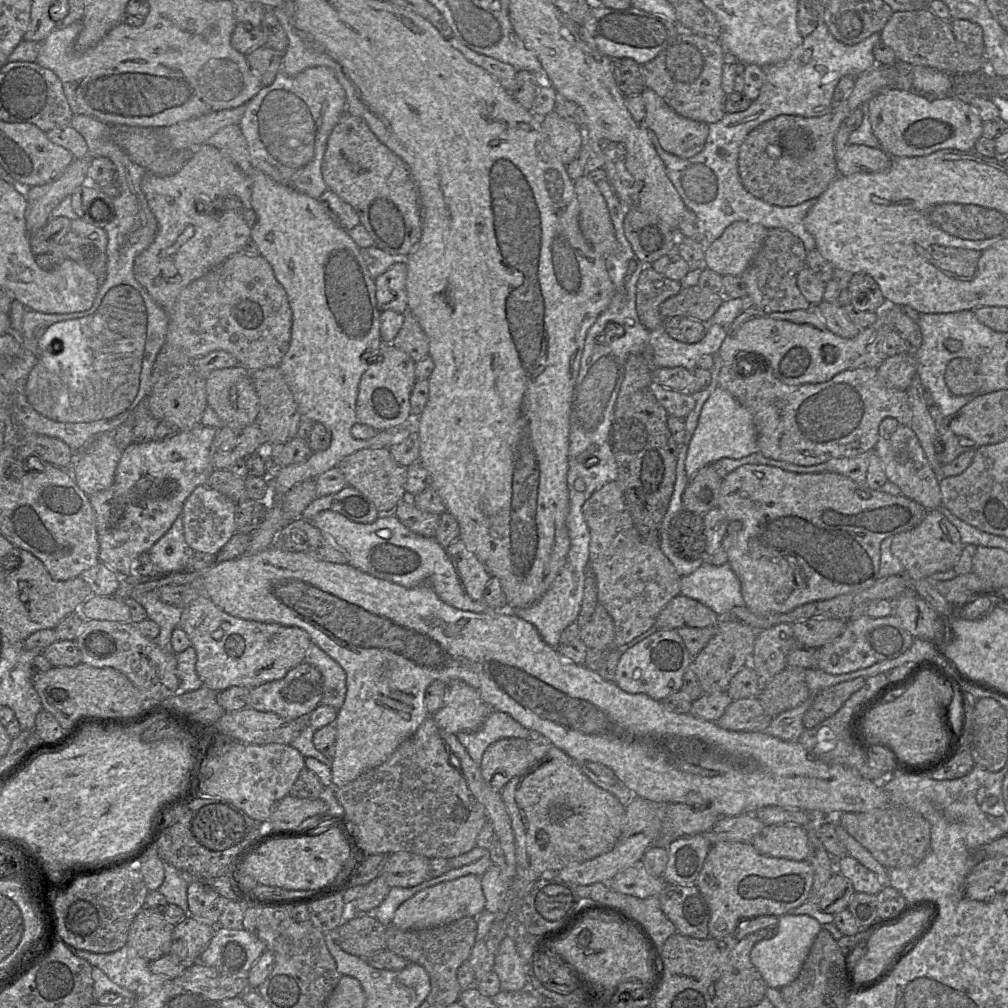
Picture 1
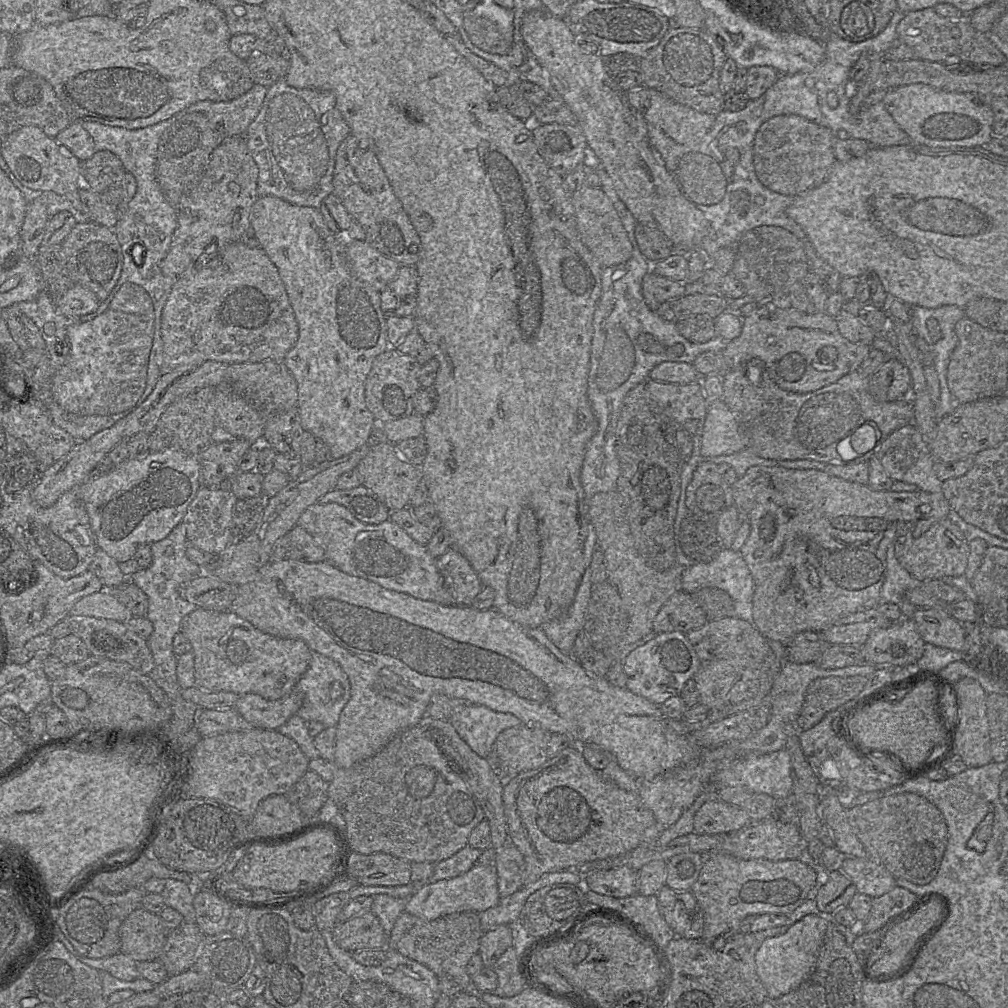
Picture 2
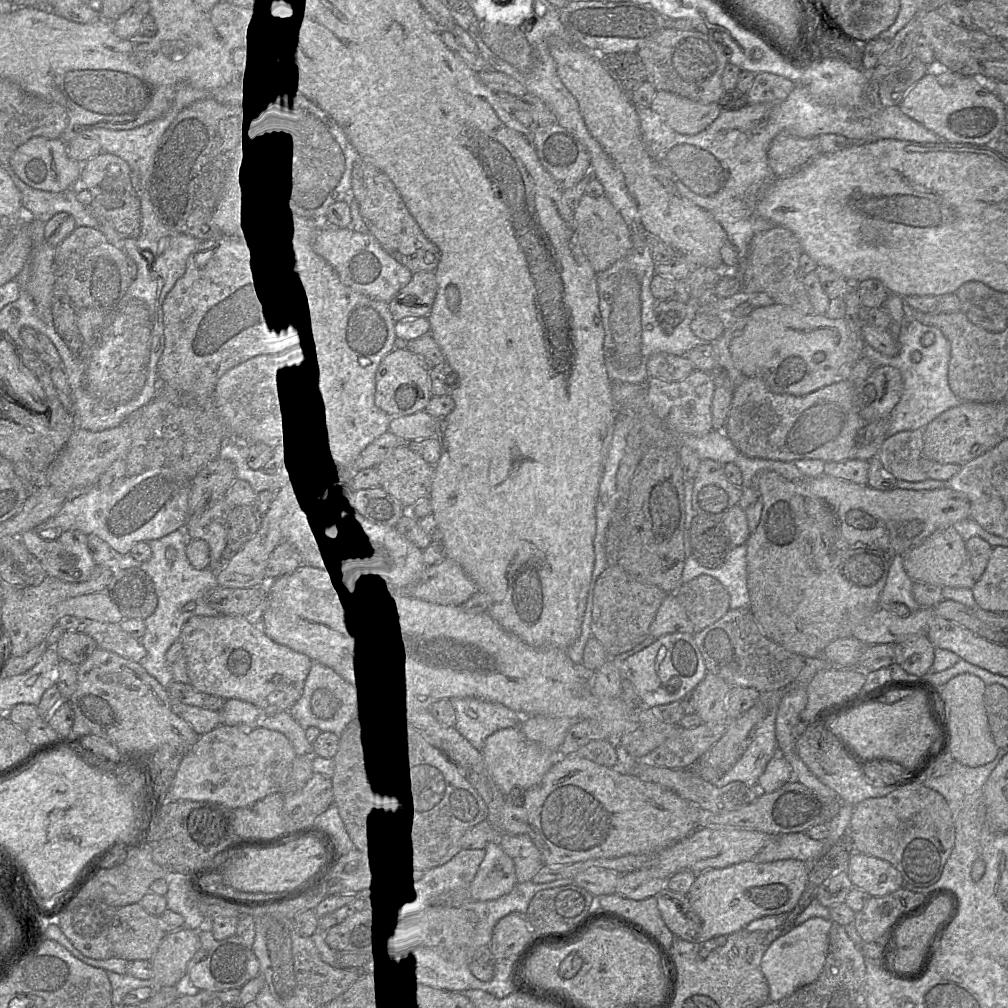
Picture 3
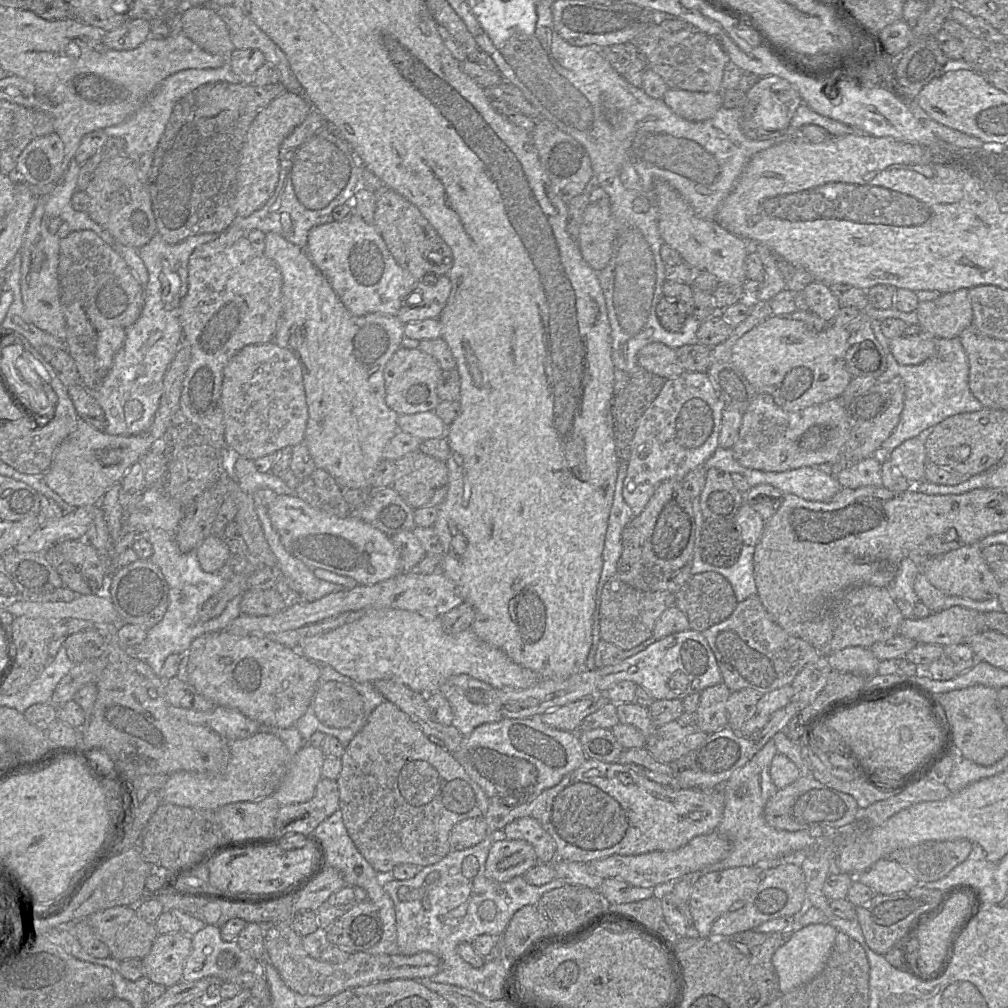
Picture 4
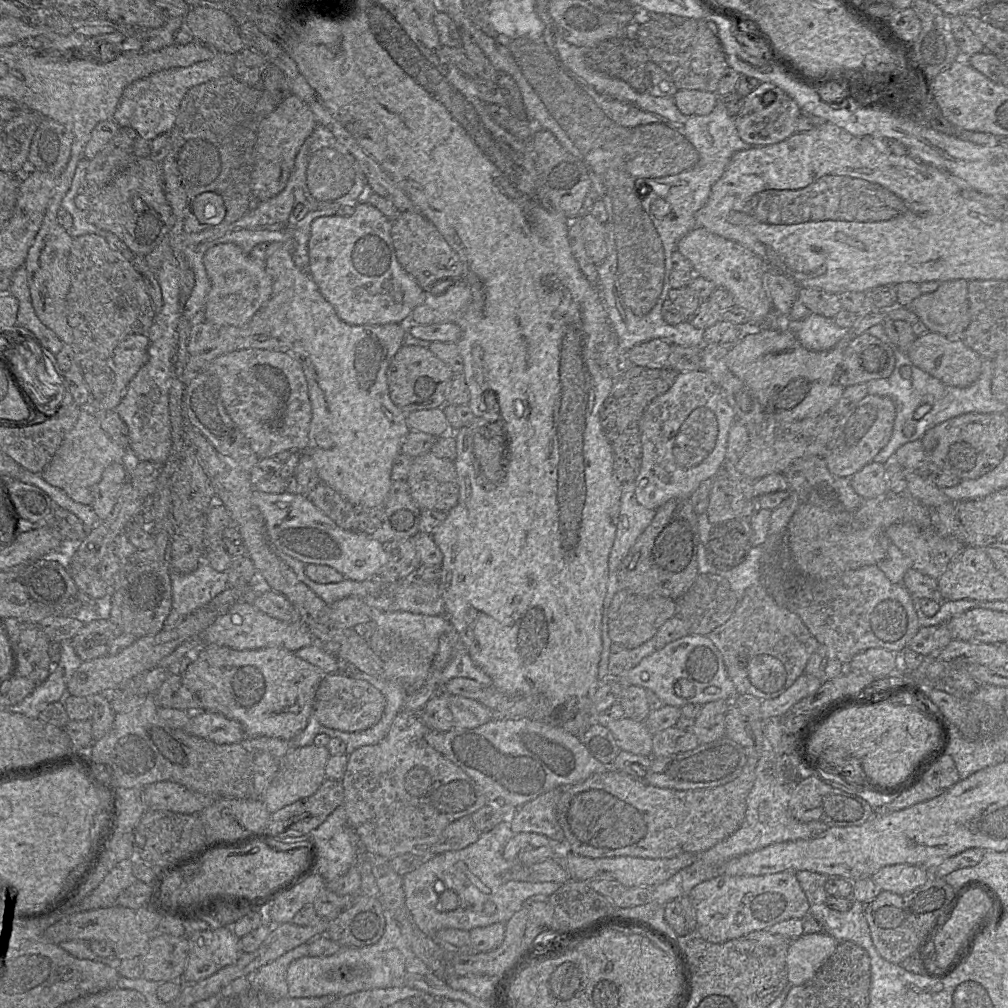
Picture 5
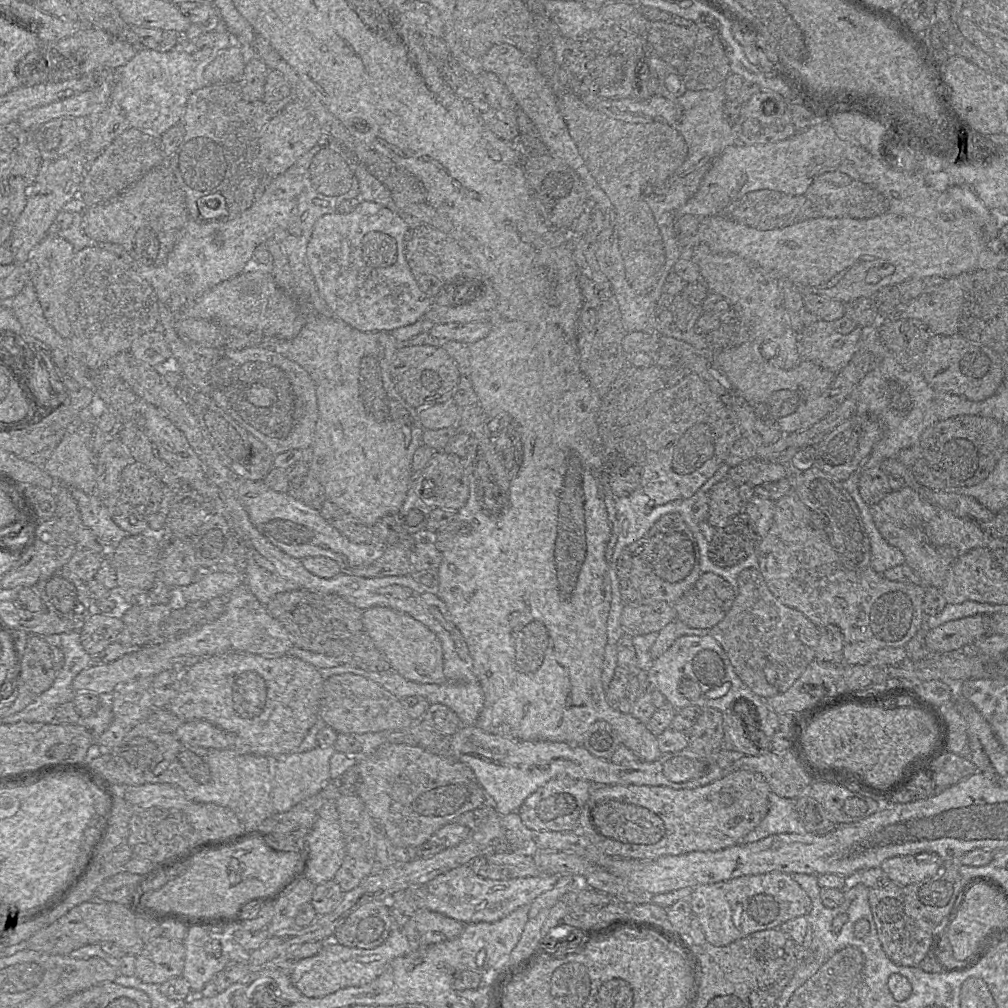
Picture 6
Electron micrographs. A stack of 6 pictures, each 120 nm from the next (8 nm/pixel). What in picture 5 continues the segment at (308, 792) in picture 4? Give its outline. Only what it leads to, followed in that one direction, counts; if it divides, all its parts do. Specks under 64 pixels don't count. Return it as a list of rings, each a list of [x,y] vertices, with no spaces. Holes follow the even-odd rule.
[[[315,744],[293,747],[280,761],[279,770],[263,797],[268,811],[273,814],[285,806],[307,799],[315,794],[326,779],[325,768],[330,756],[327,747],[319,747]]]

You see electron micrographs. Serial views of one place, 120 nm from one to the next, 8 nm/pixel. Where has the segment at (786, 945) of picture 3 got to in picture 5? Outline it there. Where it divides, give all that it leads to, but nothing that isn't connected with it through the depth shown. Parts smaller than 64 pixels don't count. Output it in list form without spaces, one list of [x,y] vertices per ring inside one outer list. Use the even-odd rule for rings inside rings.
[[[824,931],[792,939],[786,958],[788,982],[798,986],[813,978],[837,945],[838,941]]]

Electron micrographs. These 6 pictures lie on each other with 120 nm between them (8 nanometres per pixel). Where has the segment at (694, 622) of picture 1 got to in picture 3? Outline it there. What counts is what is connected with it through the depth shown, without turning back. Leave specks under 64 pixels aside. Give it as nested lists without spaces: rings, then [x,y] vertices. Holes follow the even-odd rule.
[[[668,594],[654,617],[649,634],[659,638],[675,632],[694,634],[695,628],[678,599]]]

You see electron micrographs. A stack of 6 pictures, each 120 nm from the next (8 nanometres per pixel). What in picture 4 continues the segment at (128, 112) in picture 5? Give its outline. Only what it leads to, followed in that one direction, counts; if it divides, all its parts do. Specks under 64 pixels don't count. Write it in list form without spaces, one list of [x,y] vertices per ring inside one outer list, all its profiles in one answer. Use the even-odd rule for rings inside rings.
[[[228,61],[218,68],[179,71],[165,78],[129,119],[119,125],[110,126],[103,130],[108,137],[119,137],[125,140],[124,155],[130,158],[137,158],[144,153],[154,153],[164,134],[175,104],[199,86],[214,82],[242,83],[241,79],[232,71]]]

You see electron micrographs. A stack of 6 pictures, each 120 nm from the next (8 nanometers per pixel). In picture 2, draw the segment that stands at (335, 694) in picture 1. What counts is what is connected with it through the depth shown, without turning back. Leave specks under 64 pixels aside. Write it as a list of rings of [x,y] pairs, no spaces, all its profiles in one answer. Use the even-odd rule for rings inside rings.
[[[311,651],[311,654],[310,665],[295,686],[295,688],[300,688],[304,693],[303,704],[297,715],[306,722],[317,721],[322,723],[325,728],[336,728],[340,714],[351,697],[350,681],[347,674],[334,660],[318,652]],[[334,681],[340,682],[344,689],[344,694],[338,700],[332,700],[329,695],[329,687]]]

